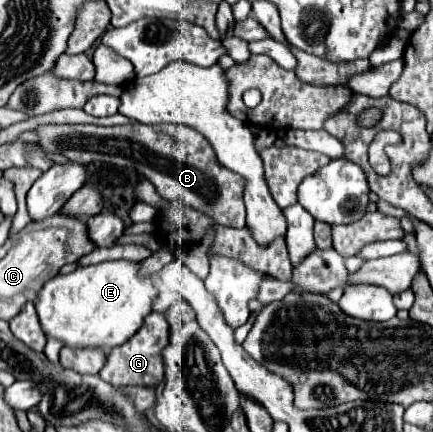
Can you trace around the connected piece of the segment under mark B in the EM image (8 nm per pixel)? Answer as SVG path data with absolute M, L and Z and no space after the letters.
M40 125L34 129L38 145L48 153L64 155L68 161L92 163L104 161L118 167L134 167L146 179L150 179L164 199L178 199L180 203L204 211L212 221L230 227L246 225L246 207L242 201L244 181L240 175L218 165L218 159L210 143L198 133L186 127L184 141L176 139L176 125L122 125L122 127L100 127L100 125Z

